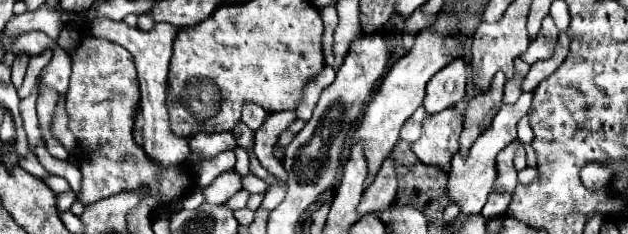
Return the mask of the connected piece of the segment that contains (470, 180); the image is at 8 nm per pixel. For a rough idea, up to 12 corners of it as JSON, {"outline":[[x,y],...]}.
{"outline":[[531,93],[503,105],[469,153],[453,155],[447,193],[461,213],[481,213],[497,153],[517,139]]}

